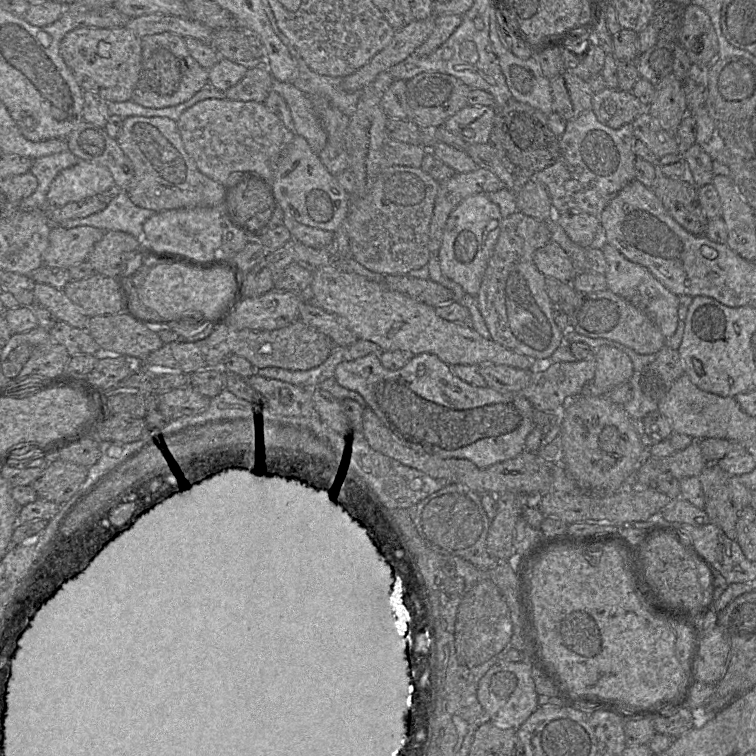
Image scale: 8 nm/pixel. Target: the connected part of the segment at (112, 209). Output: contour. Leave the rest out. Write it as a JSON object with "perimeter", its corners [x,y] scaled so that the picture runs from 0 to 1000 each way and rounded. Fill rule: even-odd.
{"perimeter":[[[152,251],[139,276],[111,288],[85,292],[78,299],[120,299],[135,306],[161,306],[180,315],[189,312],[189,296],[205,279],[180,272],[165,251]]]}

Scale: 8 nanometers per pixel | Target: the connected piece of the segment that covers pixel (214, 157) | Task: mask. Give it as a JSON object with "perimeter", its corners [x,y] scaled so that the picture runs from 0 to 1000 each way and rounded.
{"perimeter":[[[276,130],[261,135],[239,151],[234,168],[243,196],[258,213],[261,222],[294,245],[307,229],[317,225],[335,225],[361,235],[370,208],[392,179],[386,169],[380,169],[348,136],[300,130]]]}

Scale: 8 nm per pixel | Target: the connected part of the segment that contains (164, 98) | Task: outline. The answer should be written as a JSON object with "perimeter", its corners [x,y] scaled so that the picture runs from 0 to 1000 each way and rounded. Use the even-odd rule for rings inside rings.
{"perimeter":[[[225,42],[187,50],[188,89],[173,132],[194,143],[233,140],[254,130],[276,111],[275,93],[250,70],[245,52]]]}

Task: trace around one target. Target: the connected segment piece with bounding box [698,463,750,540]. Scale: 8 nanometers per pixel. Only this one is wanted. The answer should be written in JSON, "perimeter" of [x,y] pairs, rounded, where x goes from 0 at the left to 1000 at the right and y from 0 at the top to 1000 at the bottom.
{"perimeter":[[[938,612],[923,630],[933,656],[933,677],[940,692],[952,697],[967,714],[974,714],[974,692],[979,676],[992,668],[992,648],[979,638],[978,630],[958,623],[947,612]]]}

